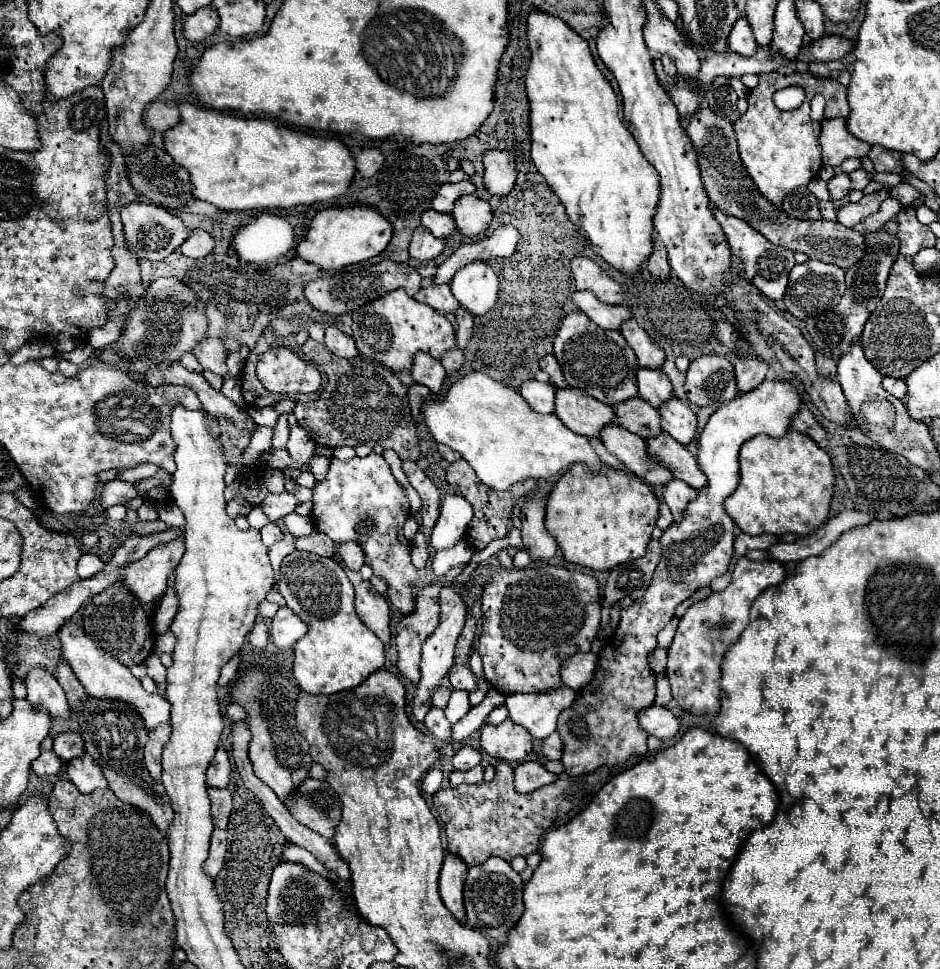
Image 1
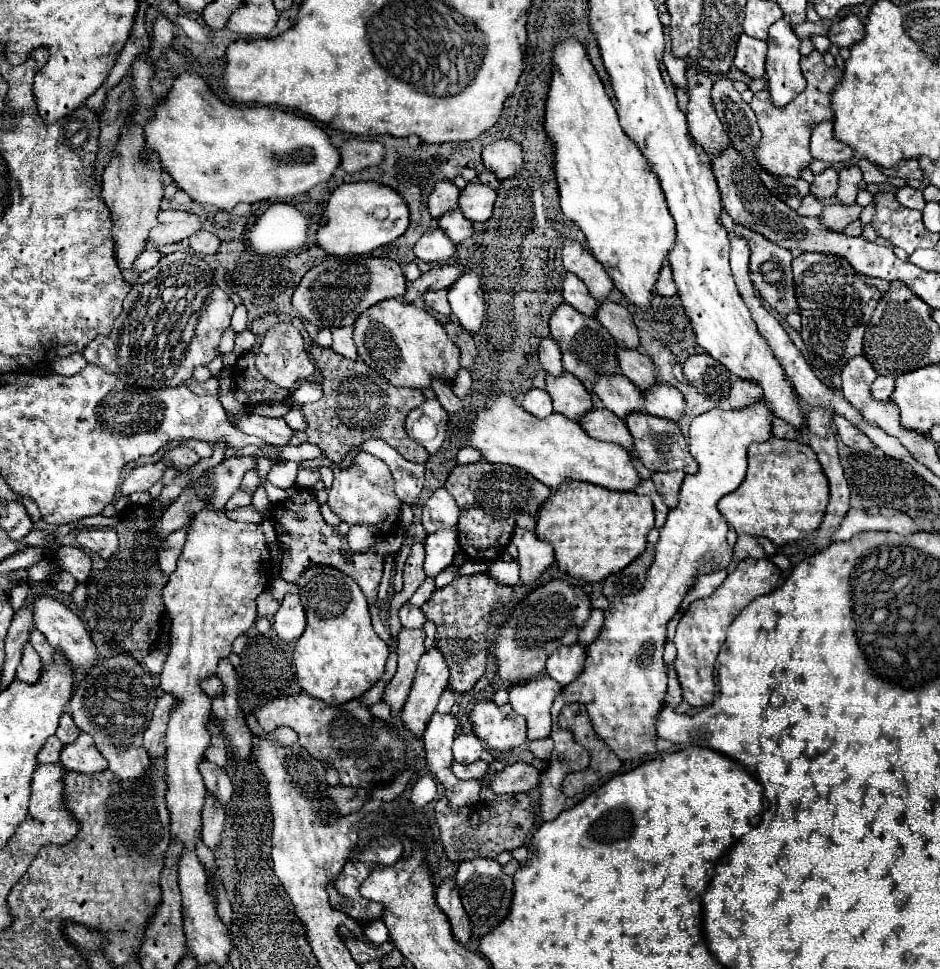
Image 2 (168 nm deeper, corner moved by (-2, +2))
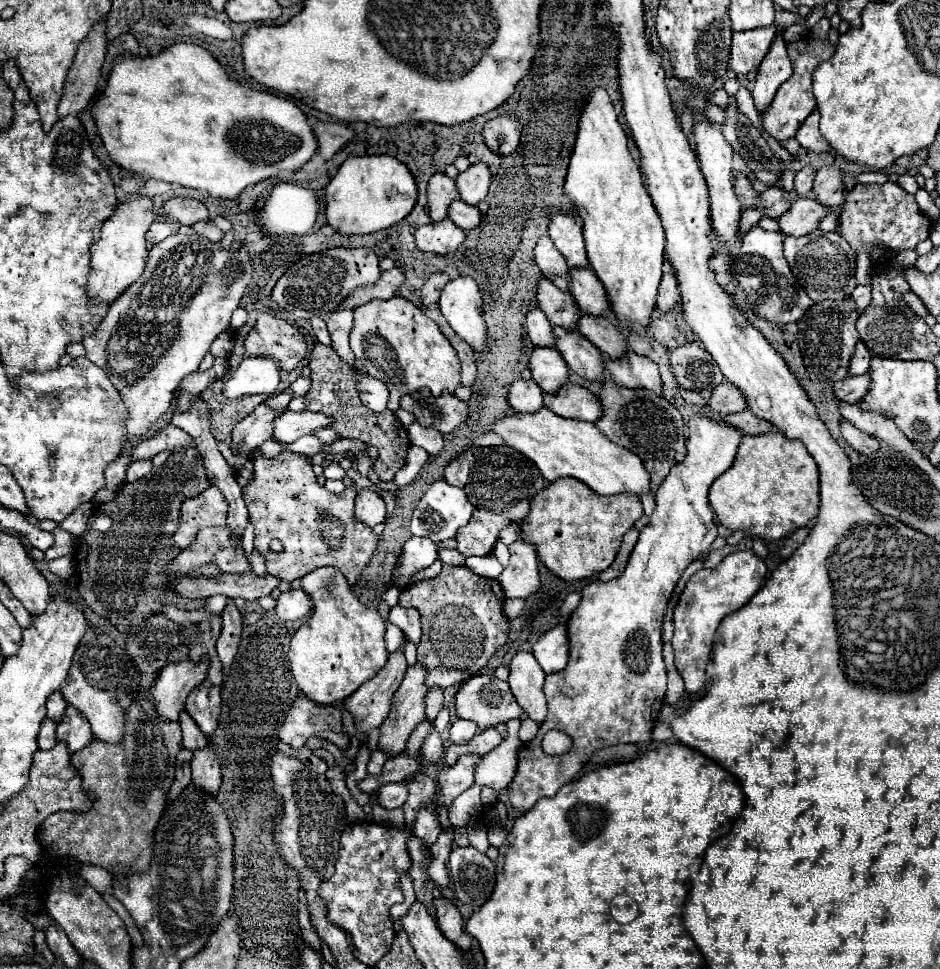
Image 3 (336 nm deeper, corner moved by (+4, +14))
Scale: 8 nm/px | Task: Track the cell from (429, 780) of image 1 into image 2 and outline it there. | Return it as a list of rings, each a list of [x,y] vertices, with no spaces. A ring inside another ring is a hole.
[[[422,776],[418,778],[418,782],[412,786],[412,792],[410,792],[410,804],[414,806],[414,810],[426,806],[428,802],[434,800],[436,796],[436,782],[432,776]]]

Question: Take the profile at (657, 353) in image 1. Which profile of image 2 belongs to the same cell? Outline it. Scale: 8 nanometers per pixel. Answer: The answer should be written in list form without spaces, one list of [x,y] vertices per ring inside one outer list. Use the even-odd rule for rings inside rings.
[[[608,298],[600,300],[598,304],[600,308],[596,312],[596,320],[610,332],[610,336],[628,348],[638,348],[638,330],[632,322],[632,314]]]

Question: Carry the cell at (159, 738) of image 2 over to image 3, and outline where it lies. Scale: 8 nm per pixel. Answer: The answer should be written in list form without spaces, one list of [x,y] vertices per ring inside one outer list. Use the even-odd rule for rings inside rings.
[[[192,660],[166,664],[150,688],[150,700],[156,714],[164,720],[178,720],[186,706],[188,694],[192,688],[202,684],[206,672],[208,664],[194,664]]]

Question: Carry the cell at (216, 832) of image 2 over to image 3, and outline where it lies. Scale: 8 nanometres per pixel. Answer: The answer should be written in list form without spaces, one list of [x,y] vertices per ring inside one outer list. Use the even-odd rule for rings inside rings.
[[[212,744],[194,754],[192,760],[192,784],[200,792],[214,796],[220,788],[220,760],[212,748]]]

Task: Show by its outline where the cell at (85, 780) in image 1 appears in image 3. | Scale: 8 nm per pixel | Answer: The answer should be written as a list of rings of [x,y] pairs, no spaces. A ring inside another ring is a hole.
[[[72,706],[66,708],[66,714],[56,728],[56,738],[60,742],[68,744],[70,752],[80,752],[82,748],[86,748],[94,740],[88,720]]]

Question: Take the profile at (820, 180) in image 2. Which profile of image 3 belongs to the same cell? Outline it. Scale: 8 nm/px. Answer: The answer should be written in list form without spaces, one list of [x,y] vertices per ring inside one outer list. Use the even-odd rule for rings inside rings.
[[[804,166],[798,174],[796,174],[796,180],[794,180],[794,190],[802,196],[806,196],[812,186],[814,186],[814,176],[816,176],[816,170],[812,166]]]

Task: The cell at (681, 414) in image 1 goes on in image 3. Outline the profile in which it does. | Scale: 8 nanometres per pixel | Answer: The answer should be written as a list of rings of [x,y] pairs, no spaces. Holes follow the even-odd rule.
[[[628,352],[620,360],[608,360],[606,370],[616,380],[616,384],[624,388],[634,388],[634,390],[644,388],[644,390],[662,394],[662,378],[660,378],[658,366],[646,356]]]

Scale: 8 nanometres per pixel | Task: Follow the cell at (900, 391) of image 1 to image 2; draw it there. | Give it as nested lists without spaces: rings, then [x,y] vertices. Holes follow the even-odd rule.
[[[878,376],[870,388],[870,394],[874,396],[874,400],[882,400],[886,402],[890,398],[894,390],[894,378],[888,378],[888,376]]]

